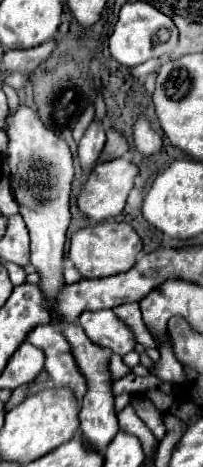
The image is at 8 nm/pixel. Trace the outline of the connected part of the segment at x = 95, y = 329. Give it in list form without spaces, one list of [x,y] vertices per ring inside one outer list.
[[[86,311],[80,315],[80,325],[88,339],[100,347],[108,347],[110,351],[124,357],[134,351],[138,345],[132,329],[116,317],[114,311]]]

